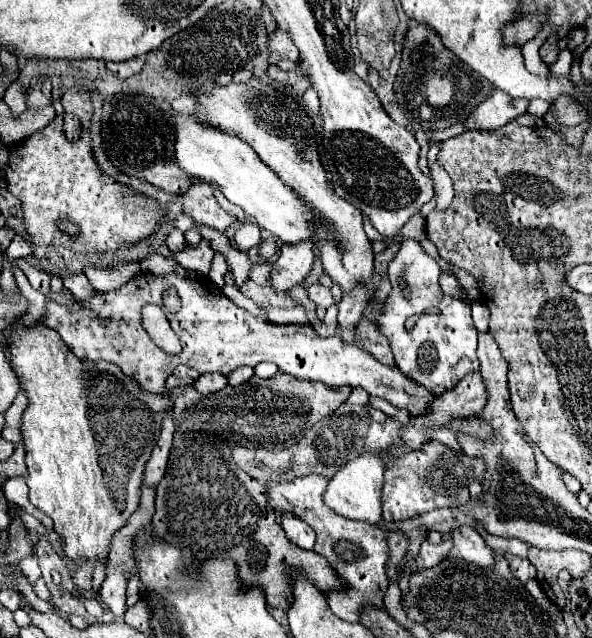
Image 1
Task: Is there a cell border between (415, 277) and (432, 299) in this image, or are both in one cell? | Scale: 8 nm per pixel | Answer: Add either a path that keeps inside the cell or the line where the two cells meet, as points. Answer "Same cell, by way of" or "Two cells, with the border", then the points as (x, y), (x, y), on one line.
Same cell, by way of (422, 288)

